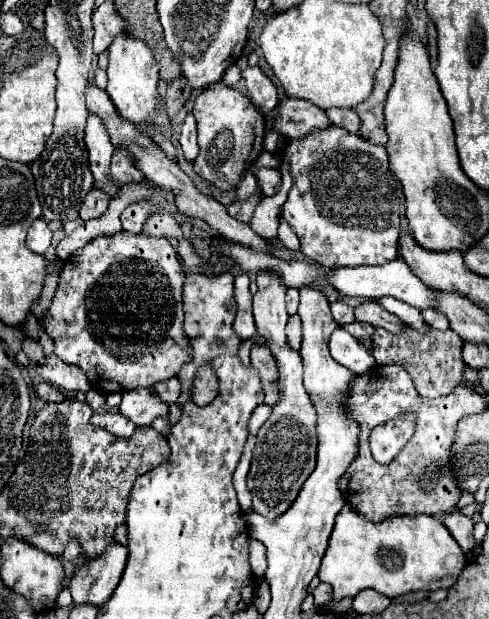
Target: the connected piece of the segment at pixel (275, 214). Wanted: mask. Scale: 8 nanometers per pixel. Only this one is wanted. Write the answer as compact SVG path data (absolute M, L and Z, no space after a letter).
M287 162L281 163L280 173L282 176L280 190L274 196L270 196L270 198L262 198L262 202L256 206L254 216L252 216L252 222L250 222L250 228L258 236L262 236L266 240L276 238L278 222L280 222L280 206L284 204L284 200L286 200L286 196L288 196L288 192L293 184L290 175L290 165Z

